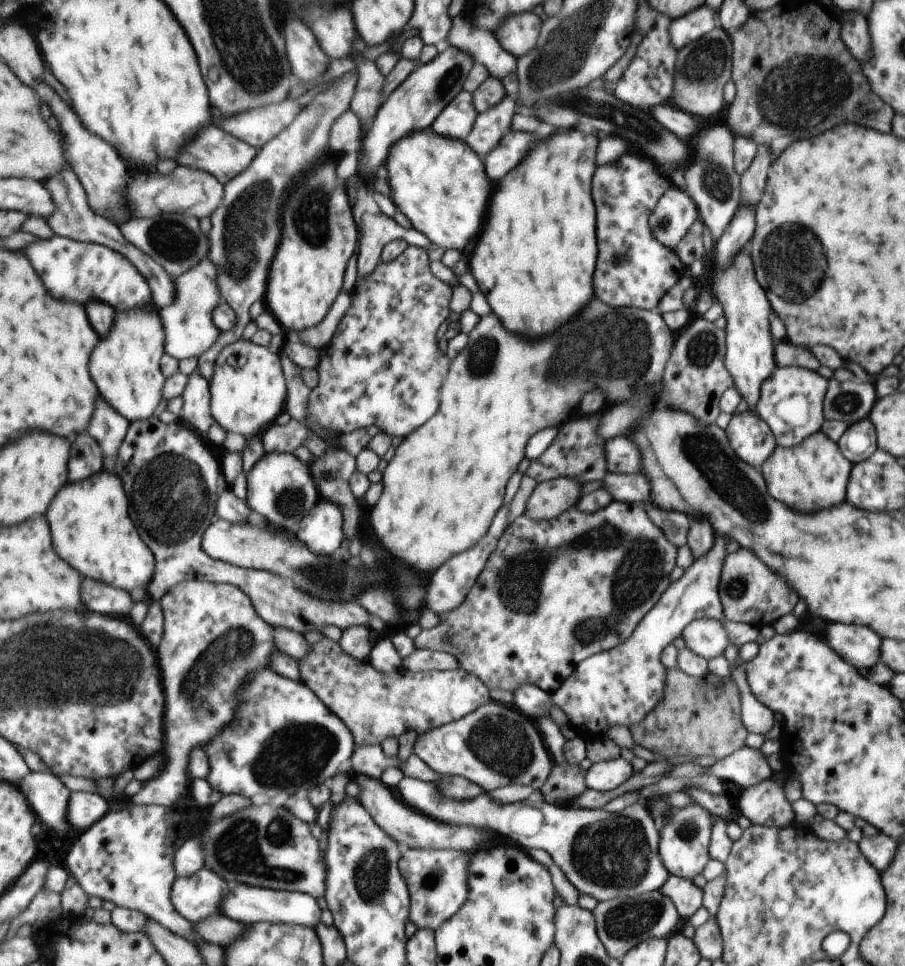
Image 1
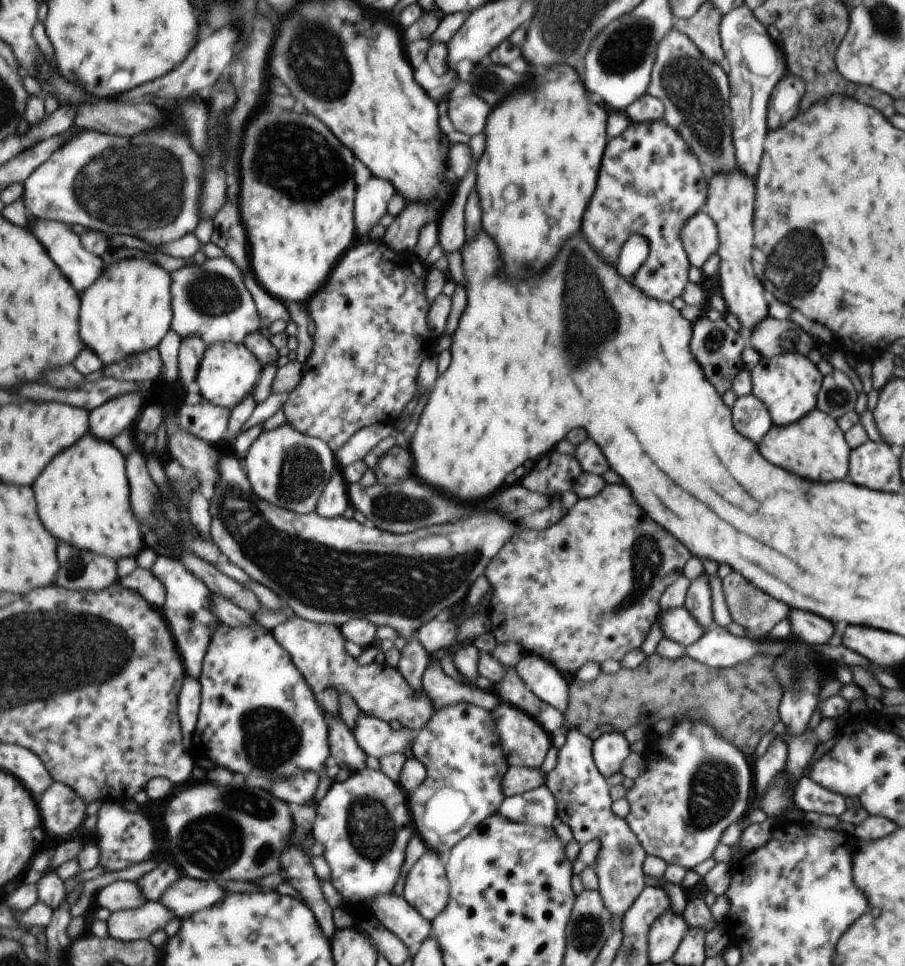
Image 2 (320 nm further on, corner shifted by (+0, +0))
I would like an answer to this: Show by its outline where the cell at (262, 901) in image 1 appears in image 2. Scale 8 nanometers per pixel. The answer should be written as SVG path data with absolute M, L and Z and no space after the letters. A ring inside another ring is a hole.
M185 874L161 897L161 902L180 918L219 904L227 893L215 879L197 880Z

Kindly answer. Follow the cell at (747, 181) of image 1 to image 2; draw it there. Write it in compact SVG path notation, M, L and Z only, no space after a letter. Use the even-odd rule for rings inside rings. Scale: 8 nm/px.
M786 74L772 90L768 102L768 132L782 127L797 112L799 101L804 93L803 79L798 75Z

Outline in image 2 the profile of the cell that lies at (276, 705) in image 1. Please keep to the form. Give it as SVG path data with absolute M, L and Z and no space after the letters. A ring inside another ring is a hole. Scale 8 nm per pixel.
M221 622L205 655L199 676L202 705L198 726L188 749L197 766L213 770L217 764L231 768L233 772L243 772L253 776L247 780L251 787L263 787L268 792L272 780L290 777L299 771L323 772L332 762L328 718L304 674L272 632L257 623L241 628Z

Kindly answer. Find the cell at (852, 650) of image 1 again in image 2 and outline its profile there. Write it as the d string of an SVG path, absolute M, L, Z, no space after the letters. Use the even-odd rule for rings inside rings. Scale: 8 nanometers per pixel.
M793 610L787 617L794 639L817 646L825 644L831 636L831 624L815 614Z

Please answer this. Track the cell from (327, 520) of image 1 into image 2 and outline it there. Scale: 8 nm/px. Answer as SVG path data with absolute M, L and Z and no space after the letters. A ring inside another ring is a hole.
M338 469L318 500L316 511L321 516L335 518L345 514L345 510L349 508L351 508L349 483L344 477L342 469Z

